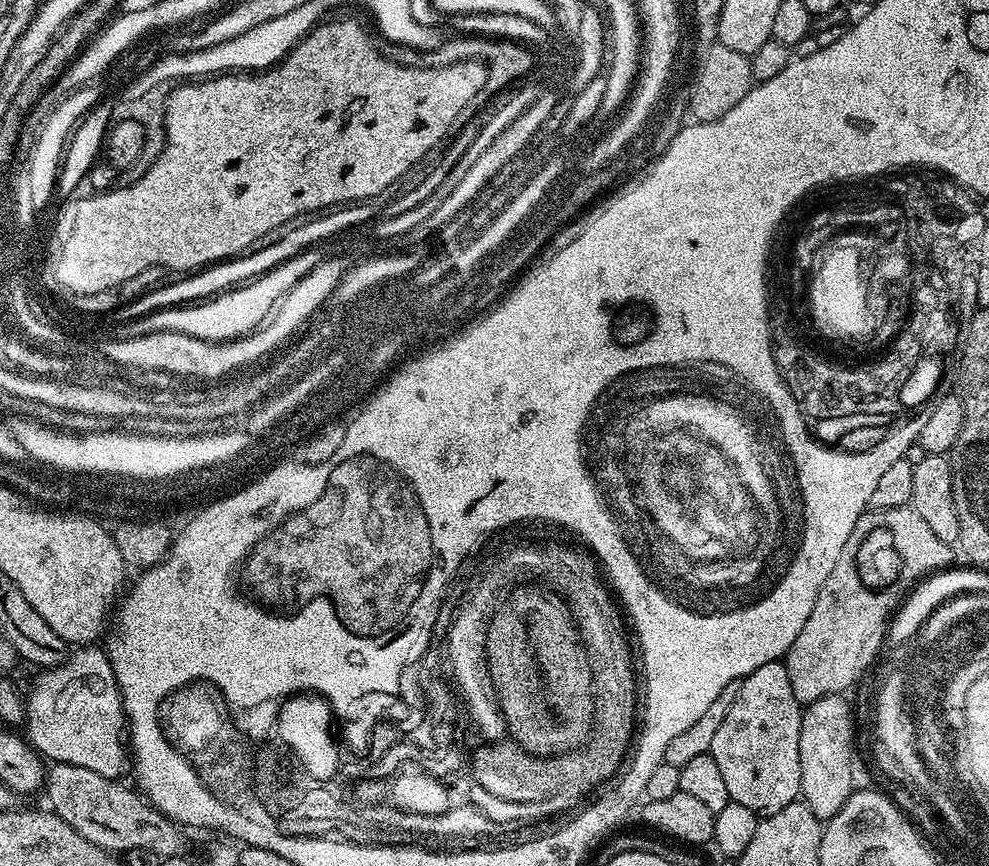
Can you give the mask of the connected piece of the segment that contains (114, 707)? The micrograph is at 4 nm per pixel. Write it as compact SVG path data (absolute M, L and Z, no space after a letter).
M80 646L71 653L70 659L56 668L37 671L32 689L27 689L26 739L45 761L52 764L69 764L94 770L106 778L119 781L124 767L129 767L130 752L126 747L126 717L120 683L108 660L107 651L100 646Z

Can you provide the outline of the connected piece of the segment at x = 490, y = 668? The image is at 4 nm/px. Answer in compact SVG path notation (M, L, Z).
M497 530L479 545L475 555L480 559L480 568L476 568L476 580L472 580L468 604L464 604L464 612L460 612L460 624L456 624L456 636L452 636L460 680L464 680L468 696L472 696L472 708L476 708L480 724L484 724L484 736L492 736L492 740L496 740L492 748L484 748L484 752L480 752L480 760L476 760L476 772L480 772L480 780L484 780L484 784L488 784L492 792L500 792L500 798L509 805L515 806L524 800L560 800L560 804L572 804L572 800L576 800L580 792L592 792L592 784L596 784L596 780L604 784L604 776L608 776L608 772L621 771L616 760L626 760L634 740L634 729L638 724L638 720L635 720L636 680L632 677L632 656L628 653L627 642L624 641L621 609L612 605L612 600L596 573L598 564L591 551L580 556L580 552L564 548L564 544L540 540L535 531L528 536L525 544L508 544L508 535L507 531Z

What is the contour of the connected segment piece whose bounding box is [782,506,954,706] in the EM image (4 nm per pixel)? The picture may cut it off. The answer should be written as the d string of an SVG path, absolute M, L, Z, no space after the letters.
M911 506L895 508L894 510L869 510L858 518L858 522L854 526L846 546L842 546L842 554L838 554L838 562L834 562L834 570L830 570L826 582L822 582L822 590L818 590L818 598L814 598L814 610L810 610L810 618L806 618L806 623L802 625L802 630L798 630L798 638L794 638L794 642L788 647L787 653L782 660L790 674L790 686L794 689L794 698L798 698L801 706L812 704L823 696L839 696L847 693L847 688L854 687L863 678L864 671L872 663L873 667L881 655L884 647L884 636L888 633L888 625L891 624L896 609L900 607L908 593L921 580L947 569L951 565L948 563L952 560L952 551L954 552L953 545L942 542L942 538L938 538L938 534L934 534L934 530L930 530L930 526L926 526L926 521Z

